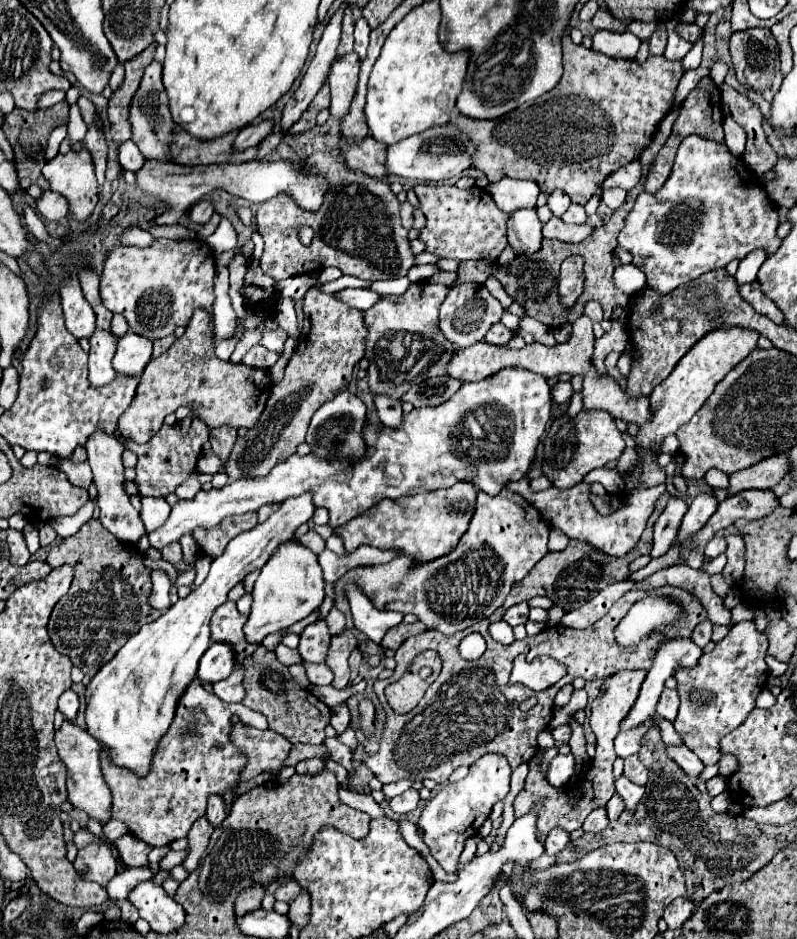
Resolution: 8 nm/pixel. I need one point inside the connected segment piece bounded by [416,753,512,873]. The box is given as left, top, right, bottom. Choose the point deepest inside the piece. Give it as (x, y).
(457, 812)

